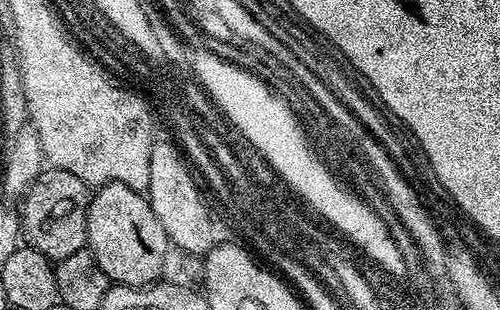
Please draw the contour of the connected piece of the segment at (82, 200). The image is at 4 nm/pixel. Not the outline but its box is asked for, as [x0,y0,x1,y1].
[21,168,91,263]

